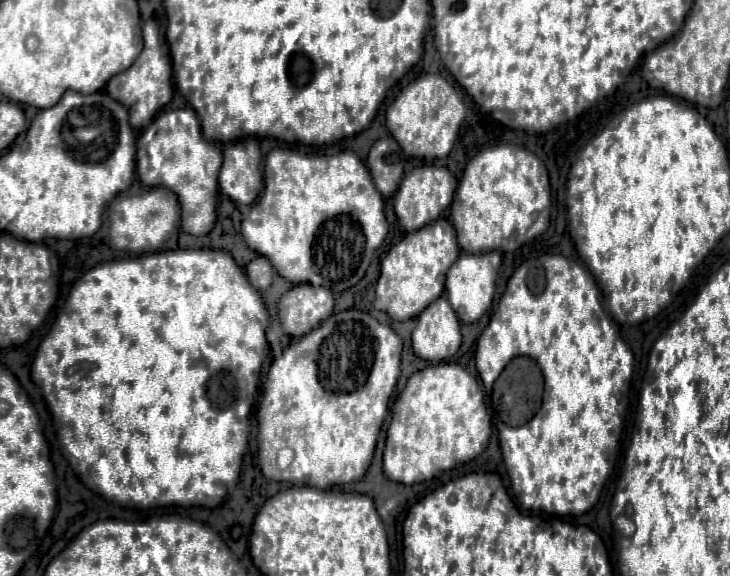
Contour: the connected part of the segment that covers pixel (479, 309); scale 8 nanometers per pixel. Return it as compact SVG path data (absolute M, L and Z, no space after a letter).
M490 251L484 255L462 253L458 261L450 267L446 277L446 297L462 323L476 323L492 307L500 263L502 263L500 251Z

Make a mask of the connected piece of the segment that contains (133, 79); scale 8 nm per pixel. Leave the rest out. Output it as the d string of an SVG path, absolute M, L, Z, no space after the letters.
M156 21L144 23L144 49L130 65L130 69L114 75L108 85L106 93L116 101L122 101L130 113L130 125L134 129L142 129L152 121L163 107L170 102L174 94L173 70L170 59L169 47L160 37Z

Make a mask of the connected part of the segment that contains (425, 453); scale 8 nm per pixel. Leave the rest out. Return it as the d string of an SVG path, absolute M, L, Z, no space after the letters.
M441 362L414 373L404 391L398 395L392 407L392 423L386 433L384 473L398 483L412 485L432 479L438 471L452 469L456 465L476 459L486 447L492 435L491 416L484 405L484 393L470 372L455 362Z

